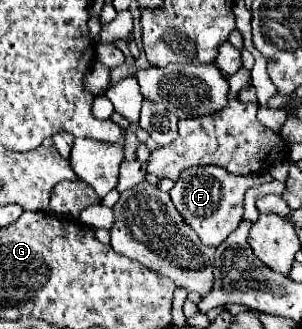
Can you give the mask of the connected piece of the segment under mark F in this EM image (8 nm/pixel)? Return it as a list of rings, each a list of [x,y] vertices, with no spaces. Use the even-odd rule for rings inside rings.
[[[192,166],[182,170],[178,182],[170,190],[172,202],[182,214],[184,222],[200,236],[202,244],[220,246],[226,240],[226,234],[232,234],[242,222],[244,214],[244,194],[250,186],[271,182],[273,177],[269,172],[256,173],[252,176],[236,176],[220,166]]]

